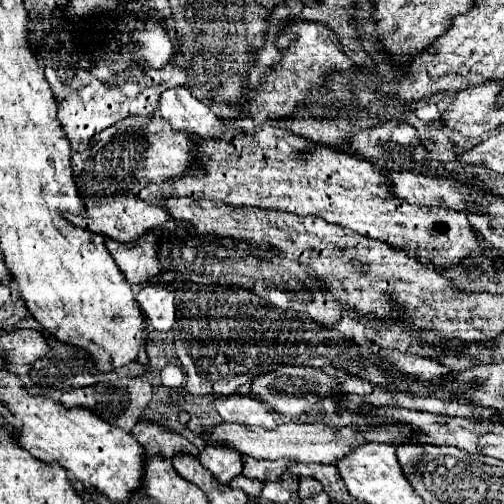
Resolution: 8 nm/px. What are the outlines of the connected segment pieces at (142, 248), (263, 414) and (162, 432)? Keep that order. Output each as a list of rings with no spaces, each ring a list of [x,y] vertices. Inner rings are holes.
[[[156,235],[146,237],[146,241],[138,241],[136,245],[124,245],[120,241],[112,241],[110,237],[106,239],[106,247],[110,255],[114,257],[116,265],[124,273],[126,281],[132,285],[142,285],[152,281],[152,277],[158,273],[160,265],[156,259]],[[152,237],[152,241],[150,241]]]
[[[230,395],[224,399],[216,397],[216,409],[224,421],[232,423],[276,429],[284,421],[280,413],[268,411],[260,401],[256,401],[250,395]]]
[[[138,423],[132,429],[132,435],[150,455],[160,455],[164,459],[172,459],[176,453],[190,453],[198,457],[198,447],[192,445],[186,437],[178,435],[176,431],[166,431],[166,427],[156,427],[152,423]]]

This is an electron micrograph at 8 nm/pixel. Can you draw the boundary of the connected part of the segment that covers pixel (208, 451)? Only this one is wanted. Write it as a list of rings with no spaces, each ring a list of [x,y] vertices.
[[[204,447],[198,461],[222,483],[228,485],[242,473],[242,455],[224,447]]]

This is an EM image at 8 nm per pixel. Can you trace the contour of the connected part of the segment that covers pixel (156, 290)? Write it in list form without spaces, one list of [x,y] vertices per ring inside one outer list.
[[[146,285],[136,293],[136,301],[140,303],[150,327],[154,327],[156,331],[172,329],[176,319],[176,305],[168,289]]]

